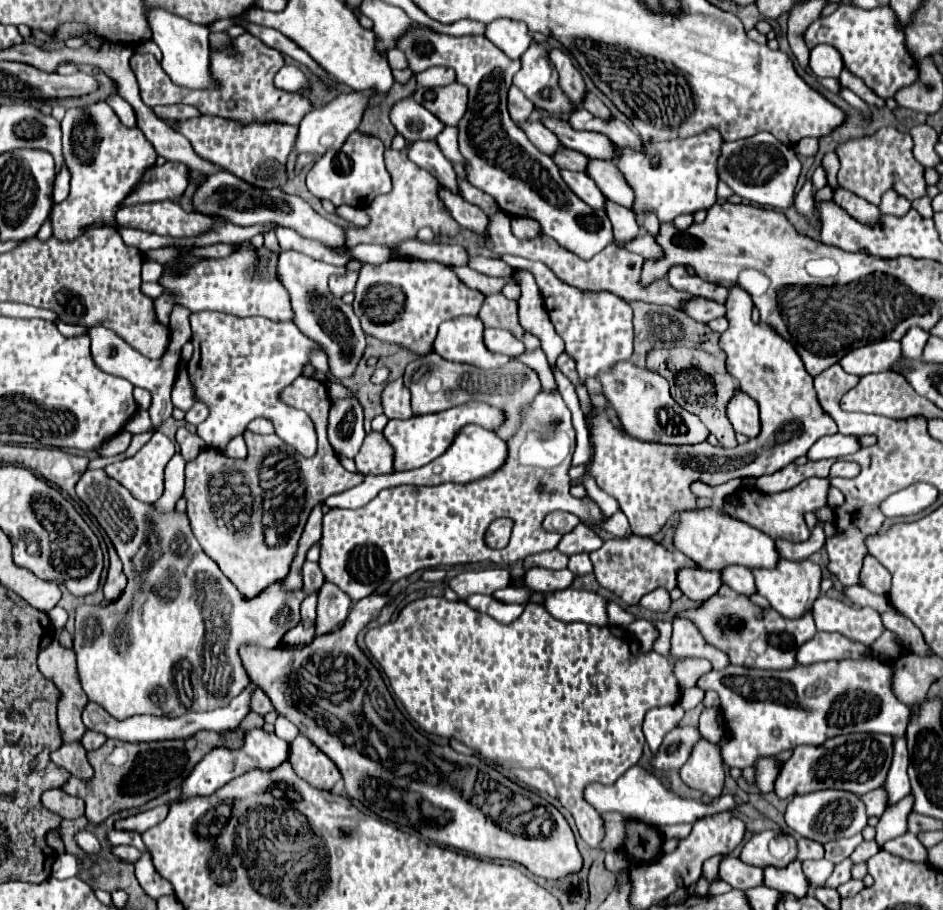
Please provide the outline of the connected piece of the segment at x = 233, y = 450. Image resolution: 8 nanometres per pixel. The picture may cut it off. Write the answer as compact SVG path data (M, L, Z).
M236 436L234 440L230 440L230 444L226 446L224 454L228 458L246 458L246 444L244 444L244 438L242 436Z

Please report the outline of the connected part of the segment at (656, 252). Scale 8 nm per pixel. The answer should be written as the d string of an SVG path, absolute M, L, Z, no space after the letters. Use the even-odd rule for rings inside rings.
M644 230L640 232L640 236L638 238L634 238L632 242L628 242L628 244L620 244L620 246L624 246L626 250L630 250L630 252L636 252L636 254L640 254L642 258L654 258L654 260L658 260L658 258L662 258L662 248L658 248L658 242L652 238L652 236L648 236Z

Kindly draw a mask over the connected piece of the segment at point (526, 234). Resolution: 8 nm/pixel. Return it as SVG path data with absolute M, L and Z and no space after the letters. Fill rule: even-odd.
M512 218L512 234L518 240L532 240L534 236L540 236L542 226L536 220L530 218Z

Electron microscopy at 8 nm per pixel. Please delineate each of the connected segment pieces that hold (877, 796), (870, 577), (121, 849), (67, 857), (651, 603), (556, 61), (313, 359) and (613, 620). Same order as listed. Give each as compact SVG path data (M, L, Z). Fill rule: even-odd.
M882 788L864 794L862 800L866 804L868 816L882 816L882 812L886 810L886 792L882 792Z
M870 554L864 560L860 578L862 578L862 586L866 586L874 594L886 594L890 590L890 572Z
M120 845L113 847L112 853L118 856L121 860L125 862L130 862L134 864L140 857L140 852L136 848L130 845Z
M62 854L56 858L54 866L52 866L52 876L58 878L58 880L64 880L64 878L72 878L78 874L78 868L80 868L80 862L76 856L72 854Z
M658 588L640 600L640 606L644 606L646 610L652 610L652 612L668 612L670 604L672 604L670 594L664 588Z
M550 50L550 60L558 72L558 80L560 80L560 88L566 92L566 96L570 96L574 108L582 106L582 96L586 96L586 84L582 80L582 74L574 68L572 60L568 54L564 54L562 50Z
M312 350L312 352L310 352L310 364L312 364L316 370L328 374L328 360L326 360L326 354L324 354L322 350Z
M608 602L606 614L608 614L608 624L616 624L616 626L622 626L622 628L626 628L634 620L632 614L628 614L624 608L620 608L614 602Z

